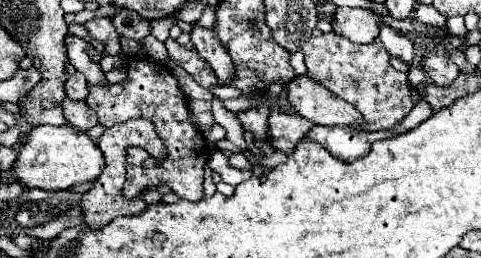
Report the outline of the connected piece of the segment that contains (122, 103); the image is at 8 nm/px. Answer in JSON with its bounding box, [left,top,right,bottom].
[87,60,209,202]

